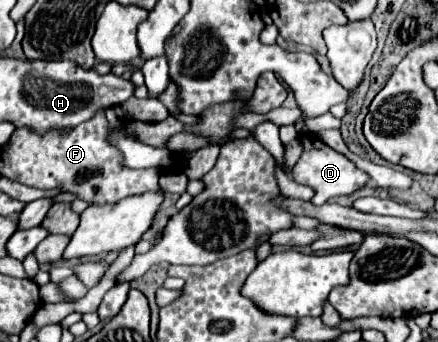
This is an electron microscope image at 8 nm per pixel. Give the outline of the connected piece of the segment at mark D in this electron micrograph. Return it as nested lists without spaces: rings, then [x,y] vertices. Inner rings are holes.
[[[301,134],[301,146],[303,146],[303,152],[297,160],[297,164],[293,166],[291,170],[291,176],[297,184],[305,184],[305,186],[311,186],[315,190],[315,196],[313,196],[313,202],[317,206],[329,202],[331,198],[335,196],[347,196],[347,194],[353,194],[357,192],[359,188],[363,188],[367,182],[369,182],[369,174],[359,170],[347,156],[343,156],[341,152],[333,150],[331,146],[323,144],[315,134]]]

